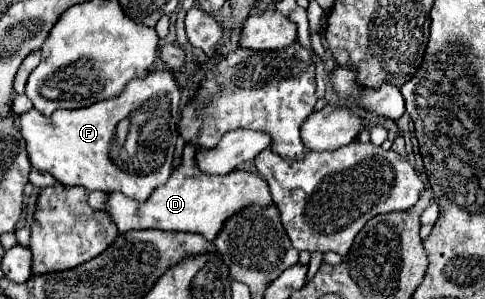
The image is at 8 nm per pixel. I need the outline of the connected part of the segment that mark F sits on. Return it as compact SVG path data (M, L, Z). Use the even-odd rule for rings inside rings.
M150 70L144 78L130 80L120 96L96 102L78 110L58 110L52 116L42 116L30 110L20 116L22 136L28 144L28 156L34 168L52 174L64 186L82 186L88 192L102 190L106 194L122 192L128 198L146 202L150 194L162 186L172 172L172 156L178 138L180 90L168 70Z

